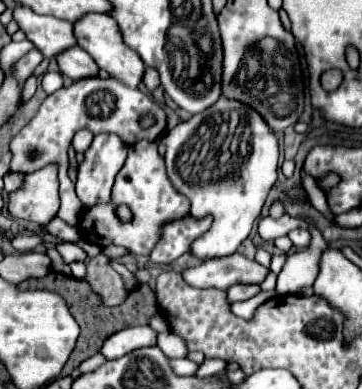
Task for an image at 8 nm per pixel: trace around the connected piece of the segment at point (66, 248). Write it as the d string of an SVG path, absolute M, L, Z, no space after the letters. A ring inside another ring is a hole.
M71 242L59 244L57 250L59 250L59 254L63 256L63 260L65 260L67 264L71 264L71 262L75 262L75 260L85 260L85 258L87 258L87 254L85 254L77 244L71 244Z

